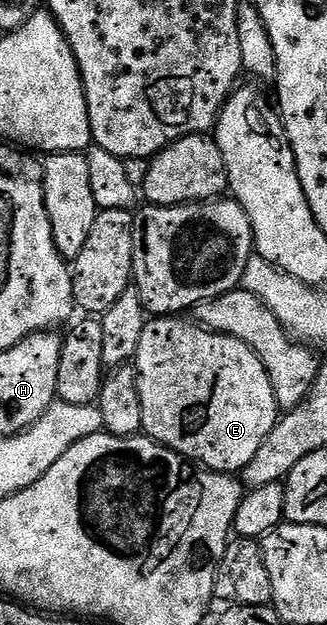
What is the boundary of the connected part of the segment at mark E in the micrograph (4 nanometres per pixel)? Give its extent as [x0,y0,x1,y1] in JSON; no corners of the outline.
[134,317,278,473]

